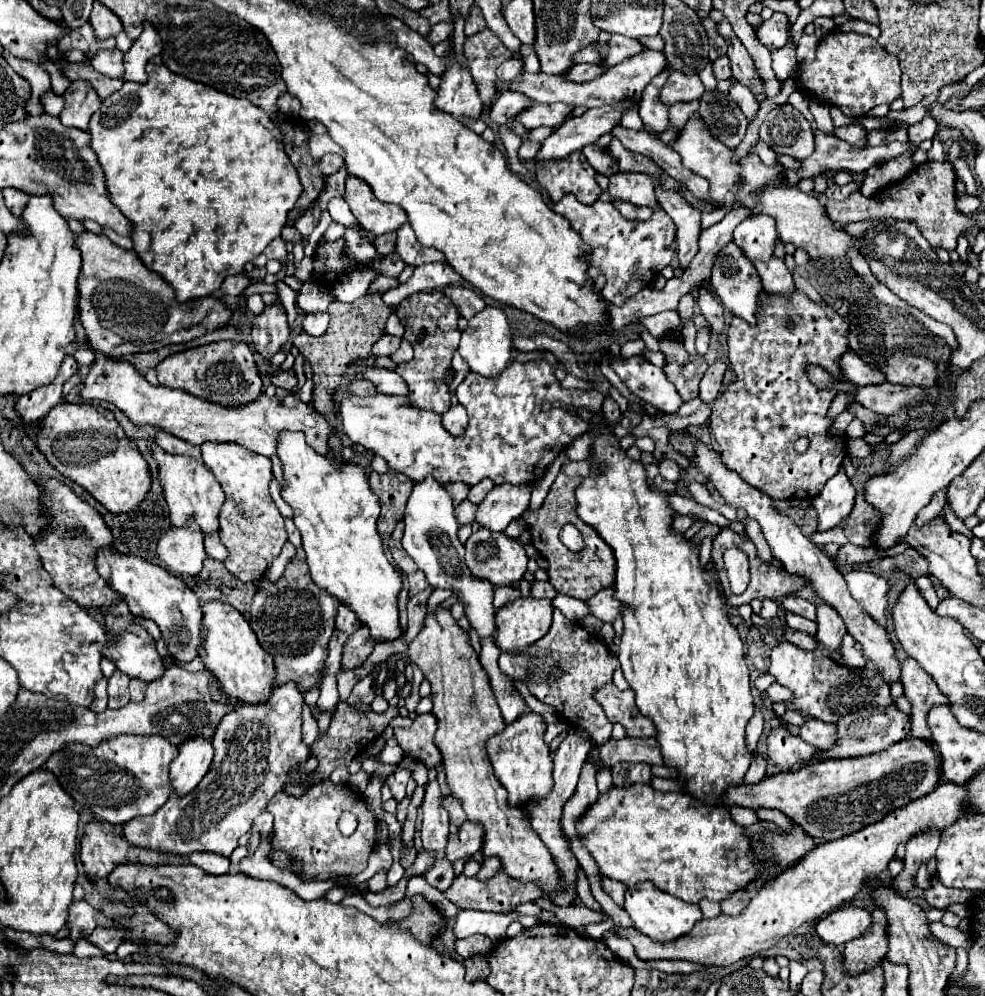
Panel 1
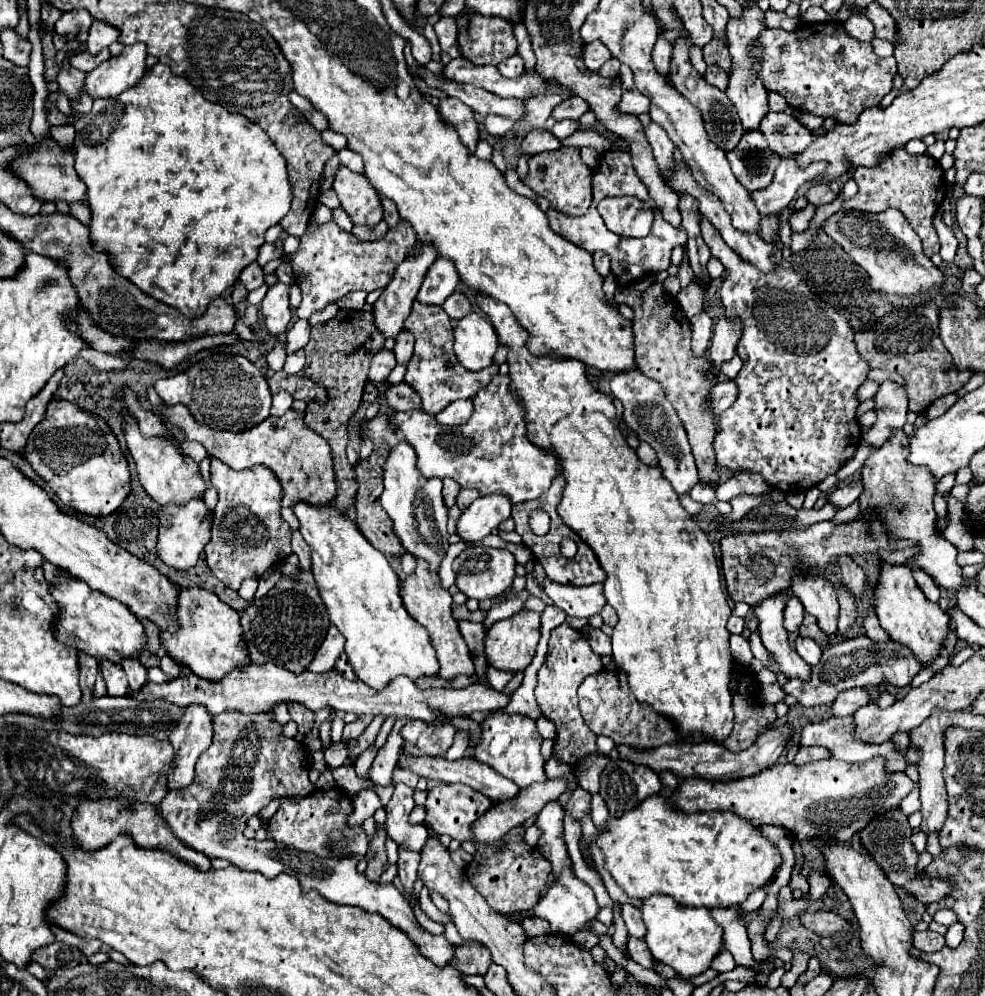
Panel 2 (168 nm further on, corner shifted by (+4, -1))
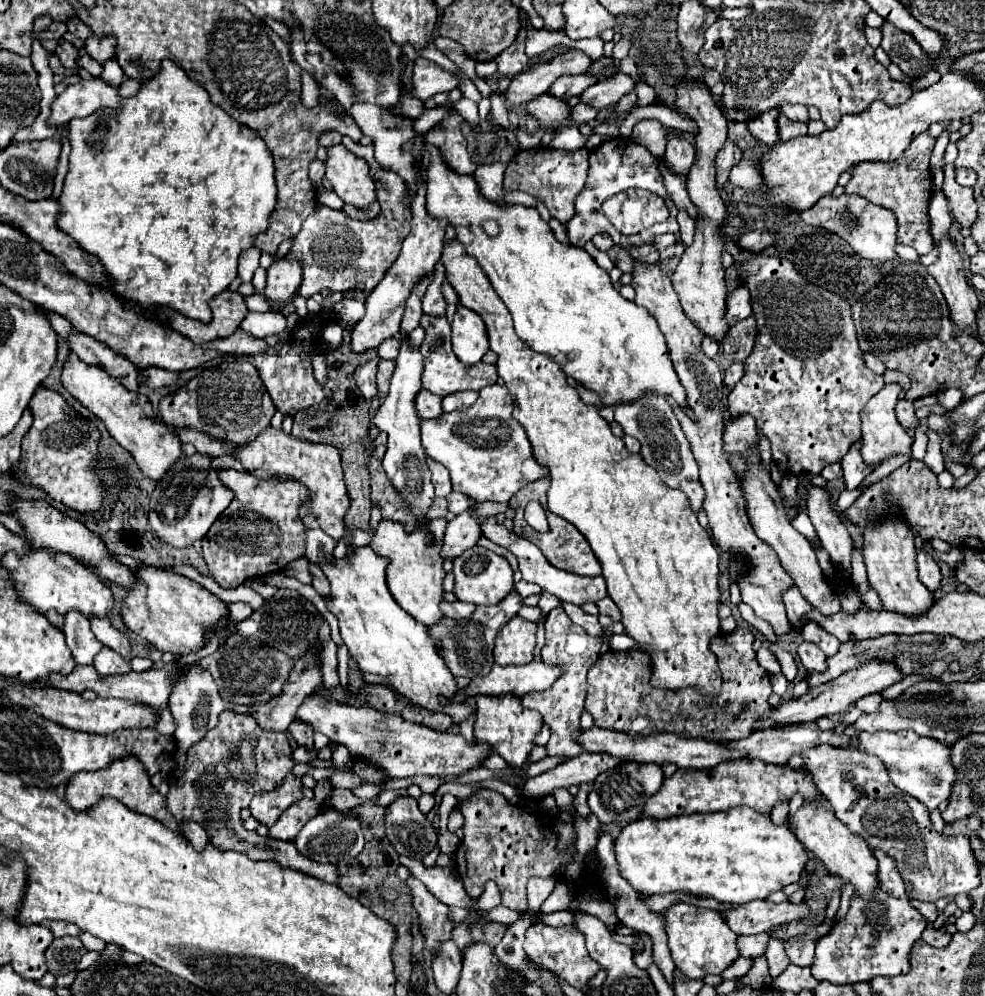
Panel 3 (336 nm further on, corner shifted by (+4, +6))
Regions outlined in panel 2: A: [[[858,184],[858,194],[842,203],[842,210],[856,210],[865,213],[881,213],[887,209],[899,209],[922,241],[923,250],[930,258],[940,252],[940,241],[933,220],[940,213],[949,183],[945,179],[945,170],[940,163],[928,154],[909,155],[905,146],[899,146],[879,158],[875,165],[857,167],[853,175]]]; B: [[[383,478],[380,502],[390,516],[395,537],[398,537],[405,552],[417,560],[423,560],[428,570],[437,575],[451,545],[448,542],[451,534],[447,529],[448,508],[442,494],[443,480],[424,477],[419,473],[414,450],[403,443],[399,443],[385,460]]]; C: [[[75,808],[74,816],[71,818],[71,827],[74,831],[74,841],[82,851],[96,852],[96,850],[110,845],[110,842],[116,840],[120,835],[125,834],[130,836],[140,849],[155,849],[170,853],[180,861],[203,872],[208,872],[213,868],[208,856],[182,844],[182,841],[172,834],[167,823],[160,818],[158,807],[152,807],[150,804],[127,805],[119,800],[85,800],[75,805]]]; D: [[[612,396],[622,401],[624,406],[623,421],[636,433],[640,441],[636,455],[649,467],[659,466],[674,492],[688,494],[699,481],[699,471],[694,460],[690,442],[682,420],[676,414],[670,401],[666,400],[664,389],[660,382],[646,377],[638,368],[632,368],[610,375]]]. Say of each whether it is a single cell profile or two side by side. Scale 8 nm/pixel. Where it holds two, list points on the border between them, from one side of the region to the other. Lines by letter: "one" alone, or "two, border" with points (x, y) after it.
A: one
B: one
C: one
D: two, border (640, 442), (647, 442), (652, 447), (659, 465)

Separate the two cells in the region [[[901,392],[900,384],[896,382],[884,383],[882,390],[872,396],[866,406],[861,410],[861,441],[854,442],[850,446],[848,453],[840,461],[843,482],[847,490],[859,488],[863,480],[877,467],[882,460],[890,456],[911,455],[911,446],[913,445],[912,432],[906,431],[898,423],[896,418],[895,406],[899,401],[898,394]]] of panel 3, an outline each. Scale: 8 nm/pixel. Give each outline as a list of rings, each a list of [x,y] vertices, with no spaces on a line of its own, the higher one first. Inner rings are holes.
[[[896,382],[884,383],[882,390],[872,396],[861,410],[861,455],[864,462],[870,467],[877,467],[882,460],[896,454],[911,455],[913,434],[906,431],[898,423],[895,413],[895,406],[899,401],[898,394],[900,392],[900,384]]]
[[[861,441],[854,442],[850,446],[848,453],[840,461],[840,467],[846,489],[859,488],[866,476],[873,470],[873,467],[868,466],[862,459]]]

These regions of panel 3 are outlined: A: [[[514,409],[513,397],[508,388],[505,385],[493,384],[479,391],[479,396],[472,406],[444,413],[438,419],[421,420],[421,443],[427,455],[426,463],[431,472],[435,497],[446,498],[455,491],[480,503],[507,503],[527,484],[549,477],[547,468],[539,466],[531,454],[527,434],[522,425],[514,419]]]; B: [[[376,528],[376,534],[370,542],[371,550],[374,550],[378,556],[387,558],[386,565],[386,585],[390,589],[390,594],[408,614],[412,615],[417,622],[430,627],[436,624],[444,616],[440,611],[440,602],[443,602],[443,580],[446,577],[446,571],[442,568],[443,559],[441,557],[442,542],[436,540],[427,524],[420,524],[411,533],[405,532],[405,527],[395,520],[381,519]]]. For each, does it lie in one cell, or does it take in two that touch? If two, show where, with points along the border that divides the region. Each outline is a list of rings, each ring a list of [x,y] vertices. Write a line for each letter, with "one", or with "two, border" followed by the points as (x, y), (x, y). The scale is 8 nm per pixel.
A: two, border (427, 457), (431, 457), (445, 467), (449, 473), (453, 490)
B: one

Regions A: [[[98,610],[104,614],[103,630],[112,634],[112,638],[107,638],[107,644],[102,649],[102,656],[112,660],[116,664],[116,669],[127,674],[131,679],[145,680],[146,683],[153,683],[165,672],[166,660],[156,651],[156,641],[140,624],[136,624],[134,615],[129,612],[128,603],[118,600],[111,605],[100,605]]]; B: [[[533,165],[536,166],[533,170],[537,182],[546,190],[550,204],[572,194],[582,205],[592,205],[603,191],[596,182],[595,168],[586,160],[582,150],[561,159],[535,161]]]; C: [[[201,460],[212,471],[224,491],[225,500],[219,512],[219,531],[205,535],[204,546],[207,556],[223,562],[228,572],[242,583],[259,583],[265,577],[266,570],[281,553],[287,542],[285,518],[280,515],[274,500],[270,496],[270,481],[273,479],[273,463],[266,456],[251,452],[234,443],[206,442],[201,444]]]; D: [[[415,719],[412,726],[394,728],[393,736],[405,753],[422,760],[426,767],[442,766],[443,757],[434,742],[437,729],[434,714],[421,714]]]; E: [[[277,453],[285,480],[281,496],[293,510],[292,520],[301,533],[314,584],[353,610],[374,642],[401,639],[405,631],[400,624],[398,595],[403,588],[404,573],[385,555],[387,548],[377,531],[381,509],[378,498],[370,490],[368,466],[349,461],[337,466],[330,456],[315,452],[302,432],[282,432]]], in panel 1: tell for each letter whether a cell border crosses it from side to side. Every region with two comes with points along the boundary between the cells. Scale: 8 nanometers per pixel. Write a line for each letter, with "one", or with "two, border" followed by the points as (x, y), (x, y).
A: one
B: one
C: two, border (219, 531), (220, 542), (227, 551), (223, 561)
D: one
E: one

